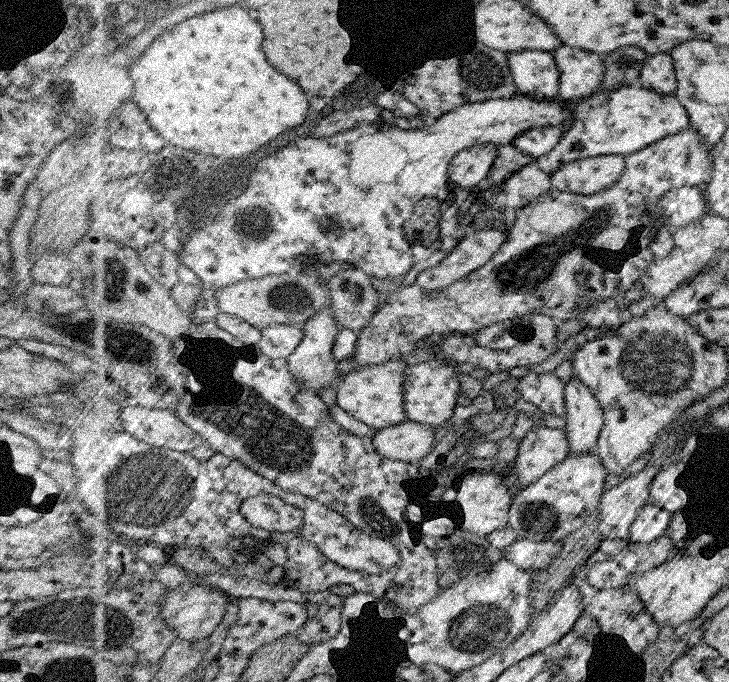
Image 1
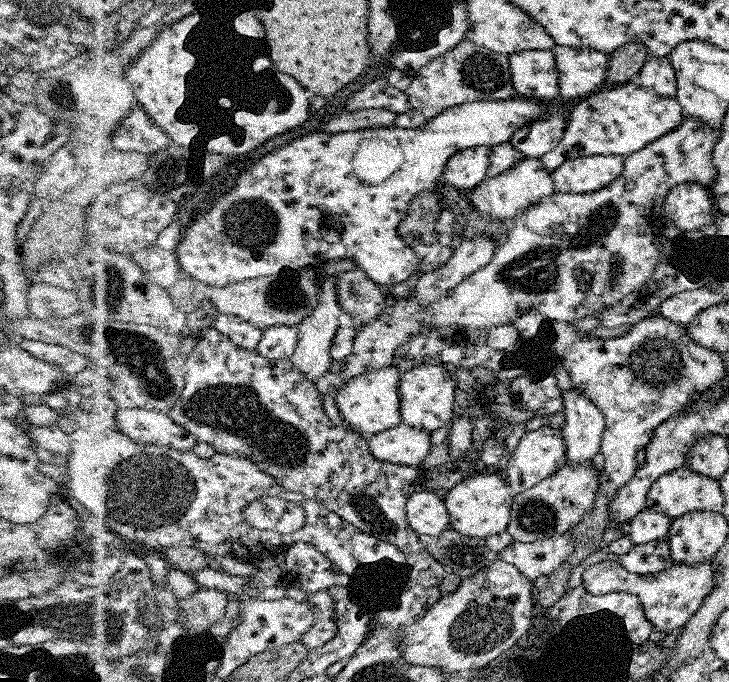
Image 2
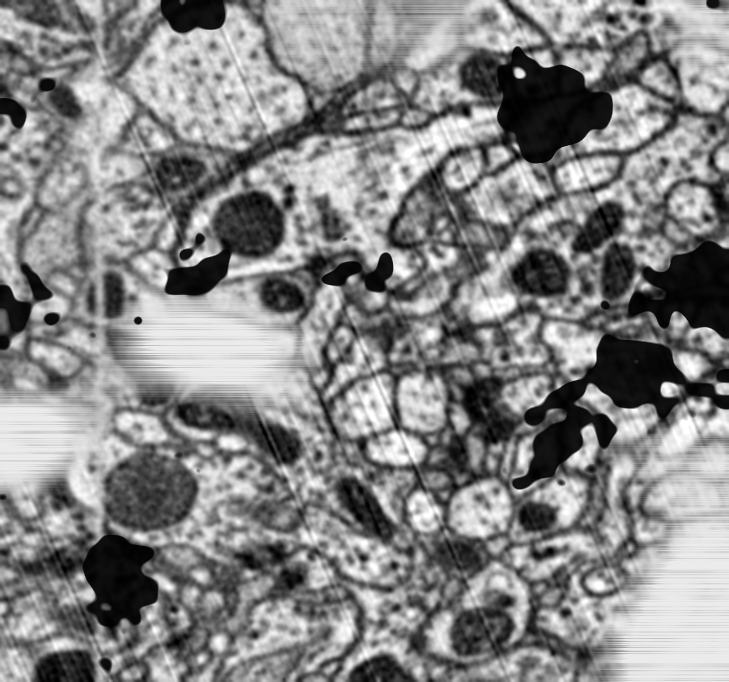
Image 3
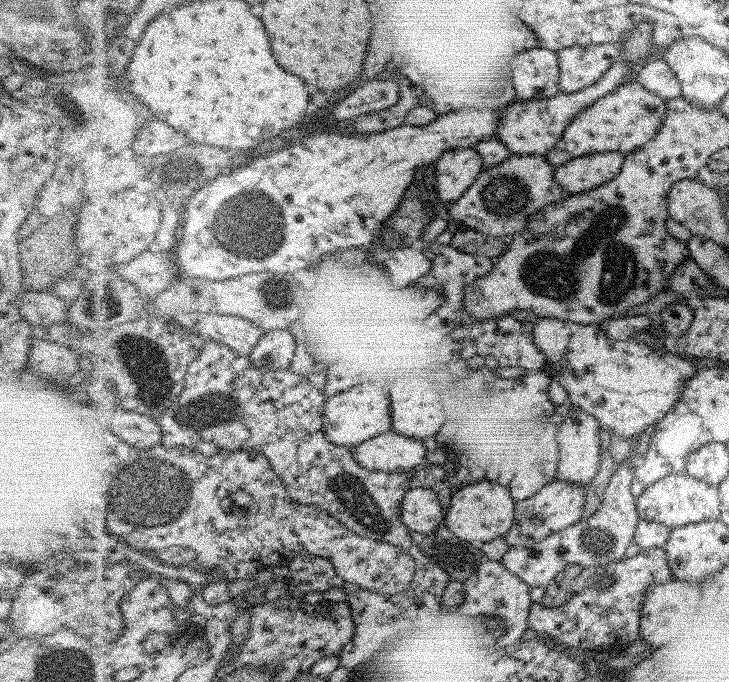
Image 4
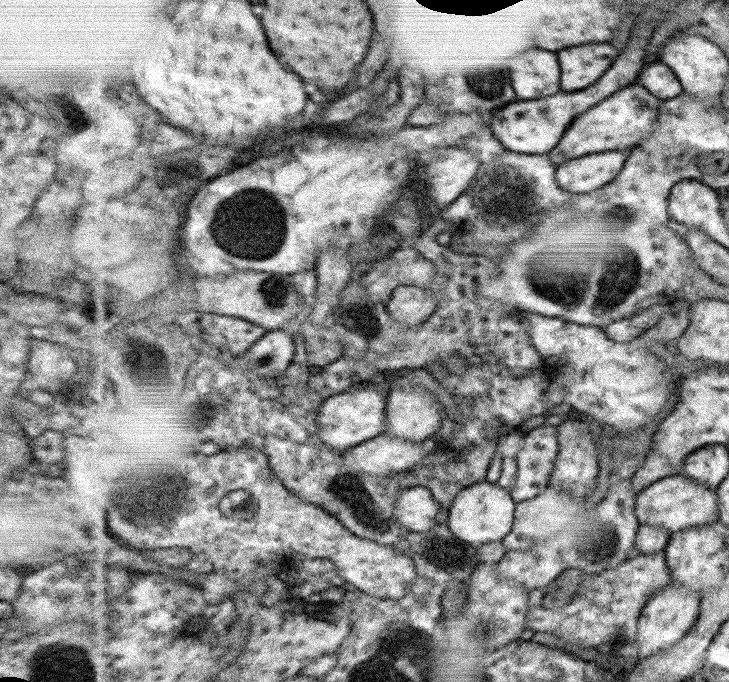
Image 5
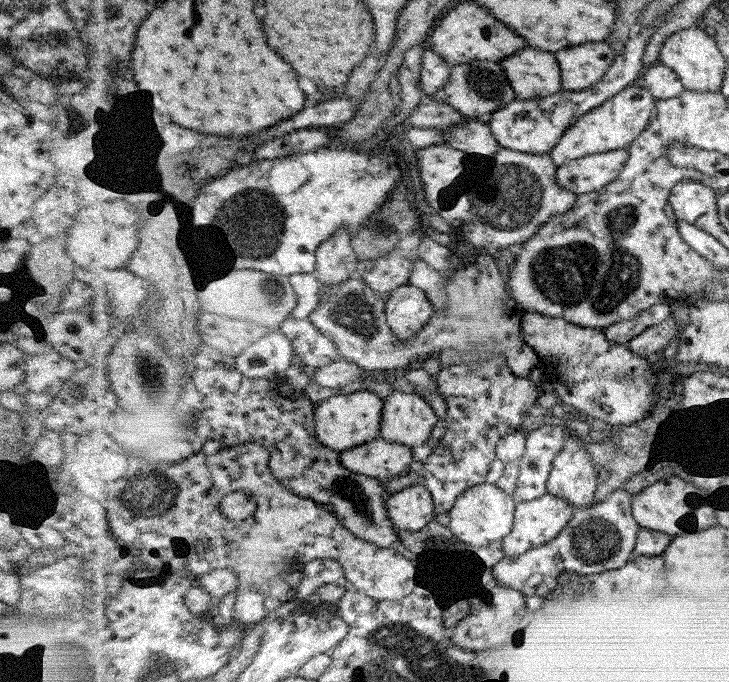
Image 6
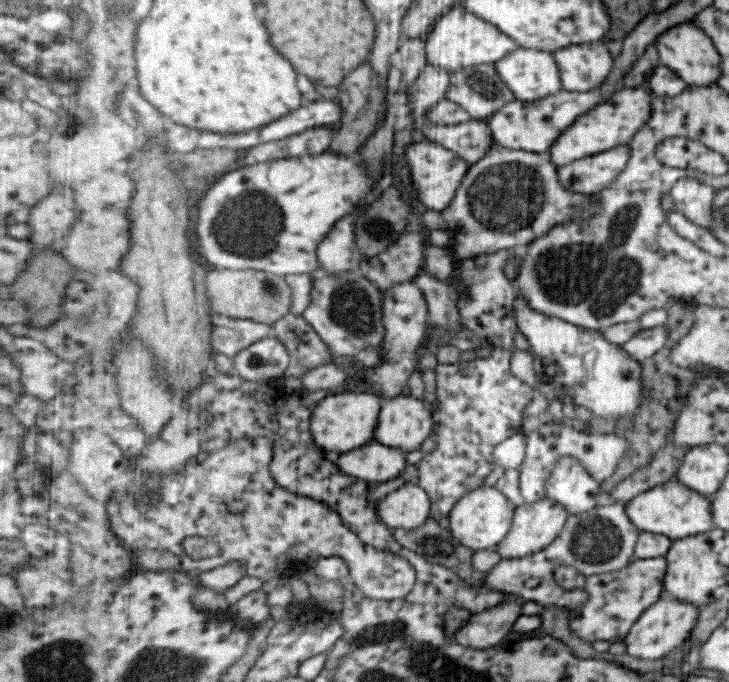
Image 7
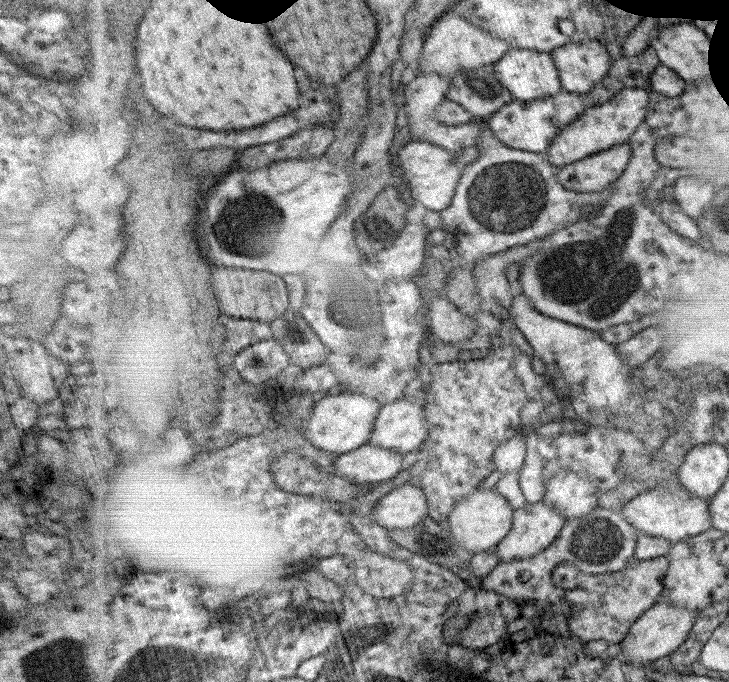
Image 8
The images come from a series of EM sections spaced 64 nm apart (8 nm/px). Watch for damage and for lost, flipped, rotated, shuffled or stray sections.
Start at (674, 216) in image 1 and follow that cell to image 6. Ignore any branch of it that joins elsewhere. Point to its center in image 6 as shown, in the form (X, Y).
(693, 203)

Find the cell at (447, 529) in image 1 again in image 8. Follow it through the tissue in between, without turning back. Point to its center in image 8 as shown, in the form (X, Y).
(403, 509)

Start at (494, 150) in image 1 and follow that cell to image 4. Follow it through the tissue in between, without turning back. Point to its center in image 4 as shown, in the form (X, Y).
(458, 170)

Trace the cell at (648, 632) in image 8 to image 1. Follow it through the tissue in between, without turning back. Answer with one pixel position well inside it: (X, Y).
(680, 590)

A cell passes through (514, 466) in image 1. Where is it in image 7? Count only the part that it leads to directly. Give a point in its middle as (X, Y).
(602, 454)

